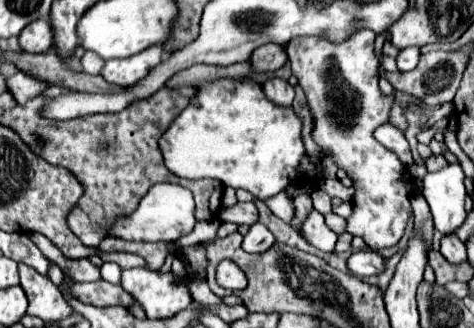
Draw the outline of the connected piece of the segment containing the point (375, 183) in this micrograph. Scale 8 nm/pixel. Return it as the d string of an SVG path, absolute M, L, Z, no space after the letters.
M370 31L356 33L348 43L342 43L342 45L330 45L328 41L322 41L320 37L302 37L302 39L298 37L288 43L286 53L292 63L292 73L298 77L298 81L308 97L310 111L314 113L314 121L316 121L314 141L322 147L324 155L332 157L336 161L336 165L348 173L348 177L356 185L354 187L356 193L354 193L354 201L352 201L354 209L352 209L352 215L346 219L346 233L350 233L354 237L362 237L370 249L378 251L384 247L392 247L402 239L406 223L412 213L412 205L410 205L410 189L406 187L406 183L410 179L406 167L400 163L400 159L394 151L386 149L372 137L372 129L376 129L380 123L388 121L388 111L390 111L392 99L394 99L392 95L382 97L382 93L380 93L374 39L376 39L376 33L370 33Z

